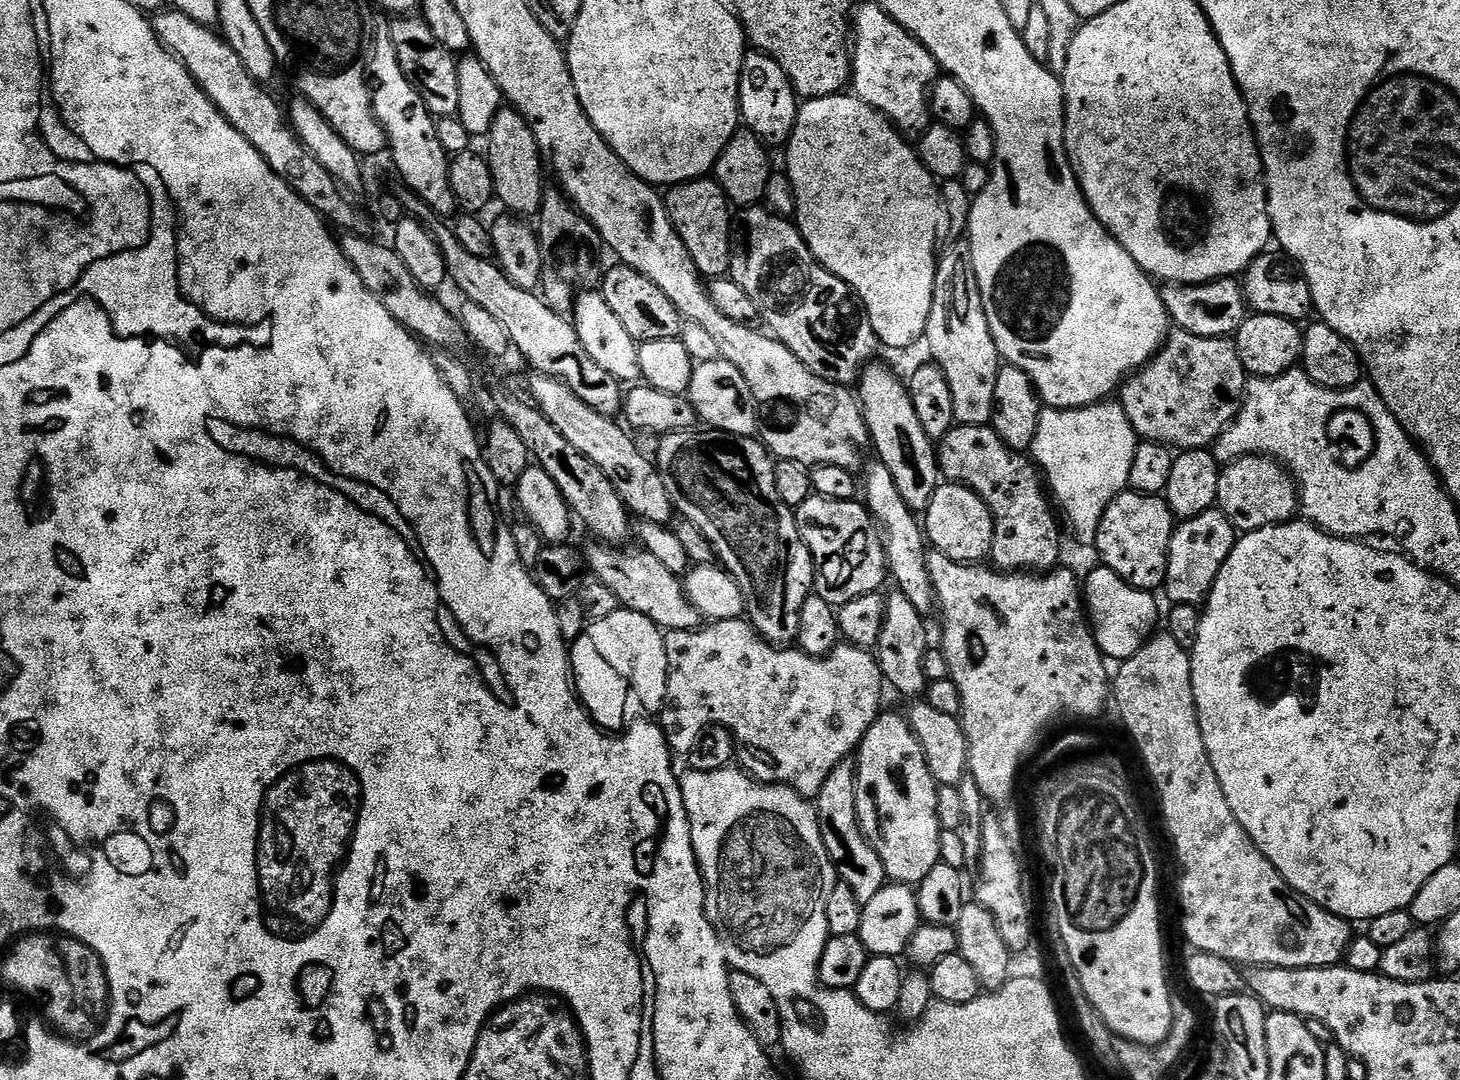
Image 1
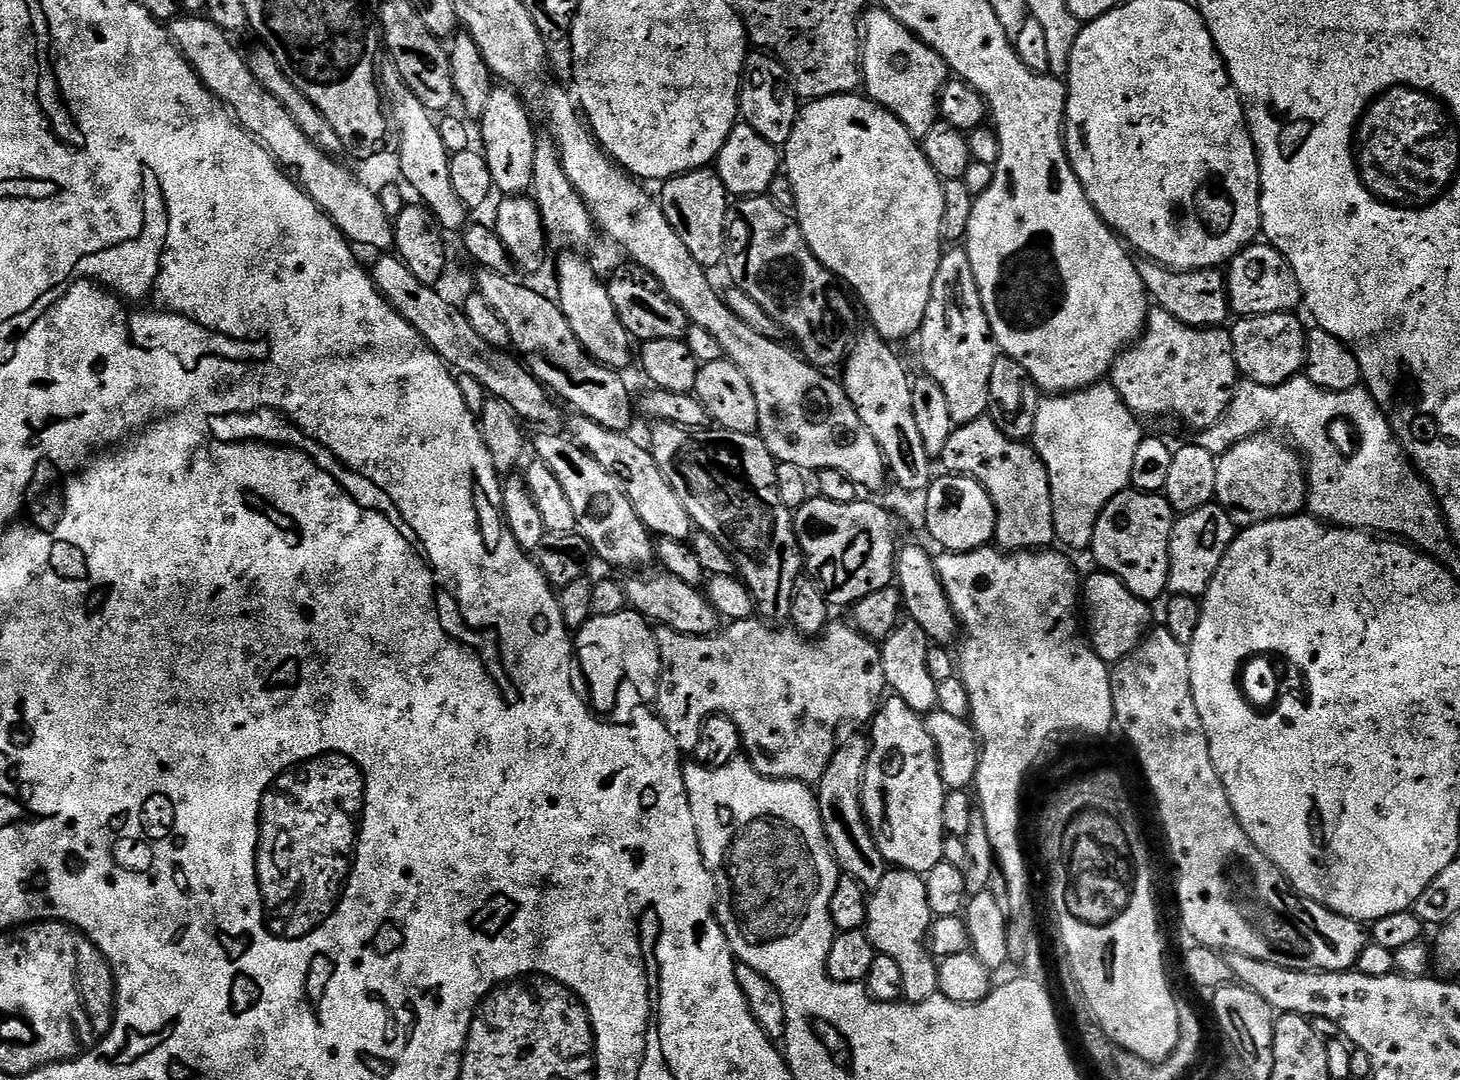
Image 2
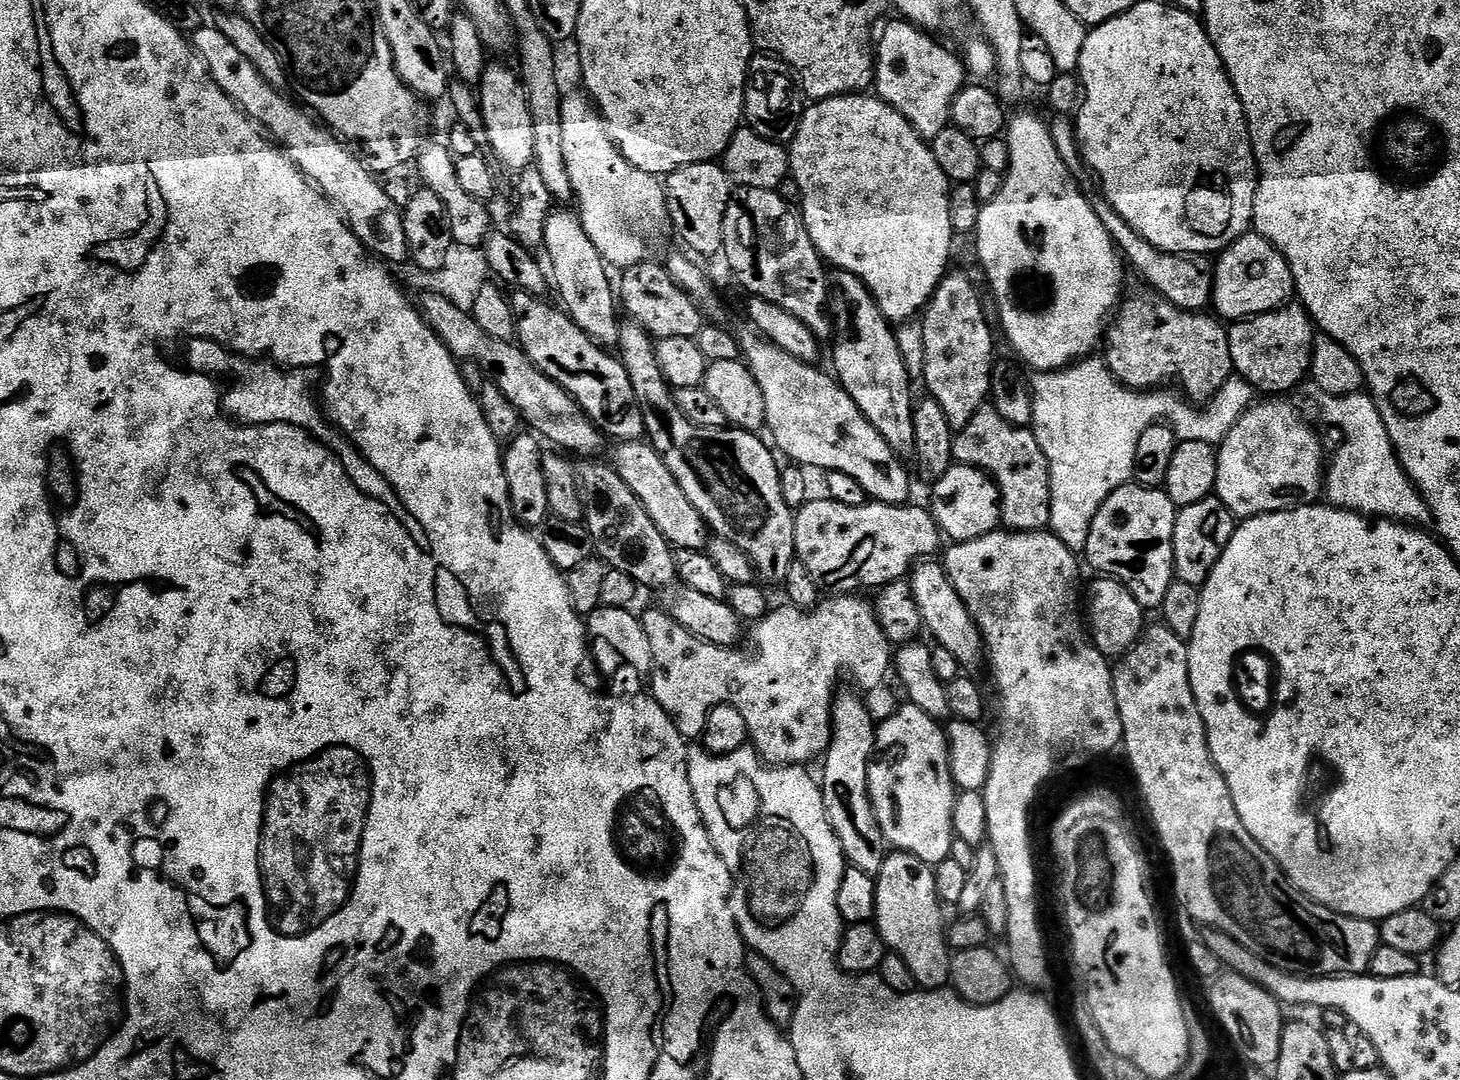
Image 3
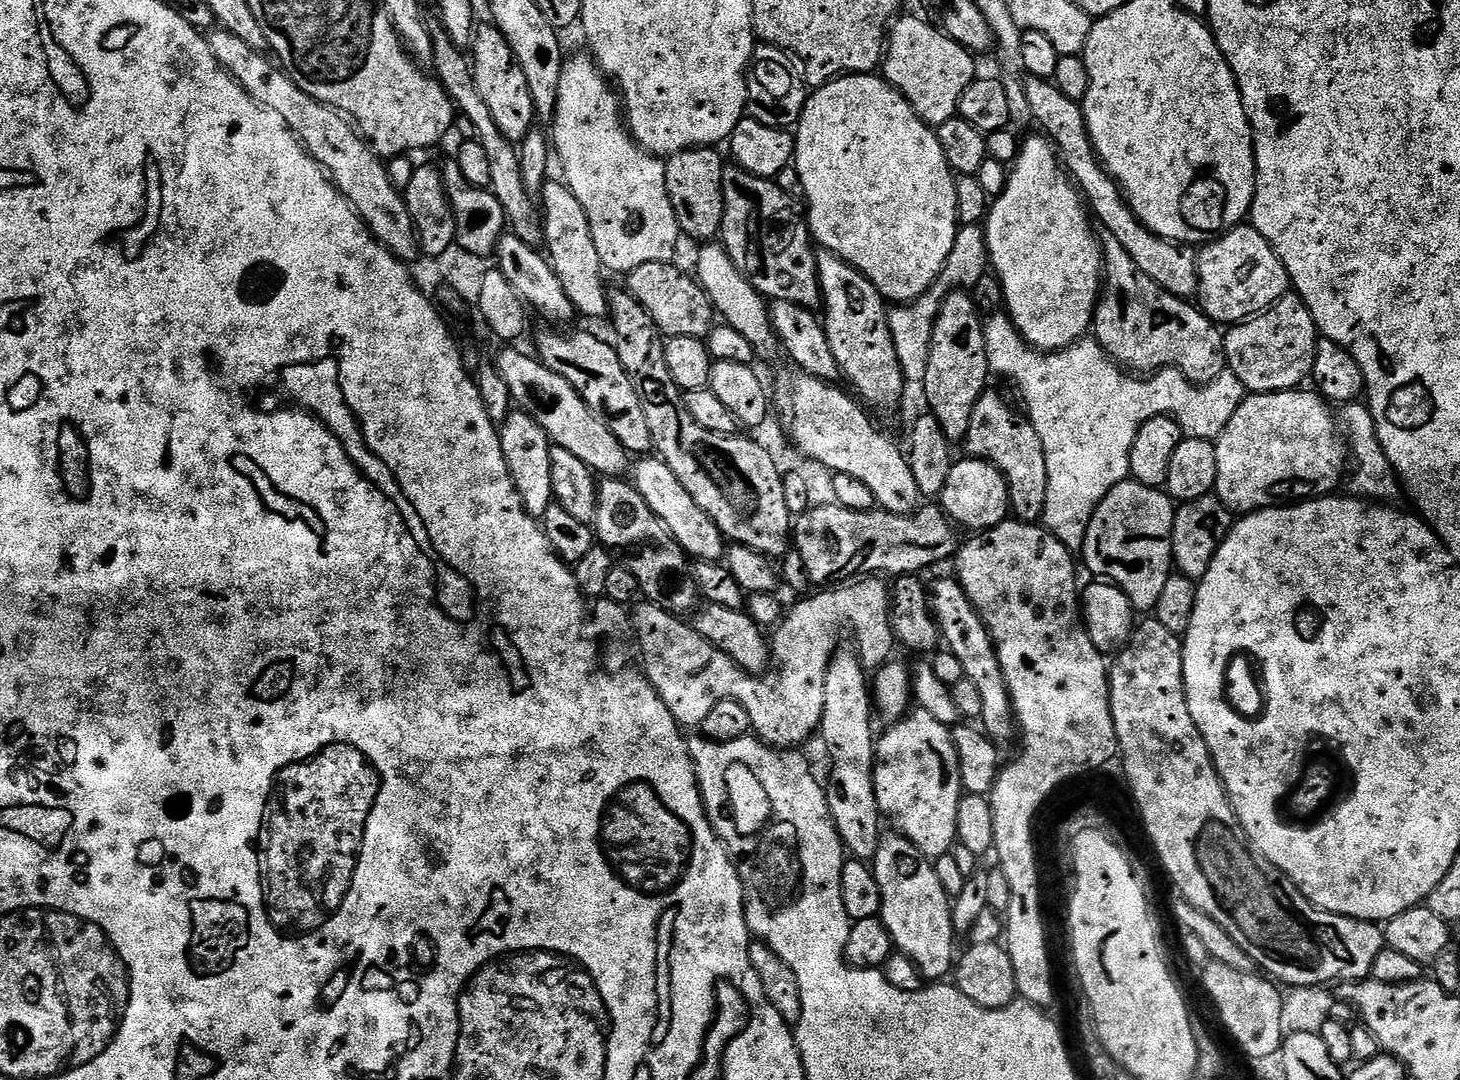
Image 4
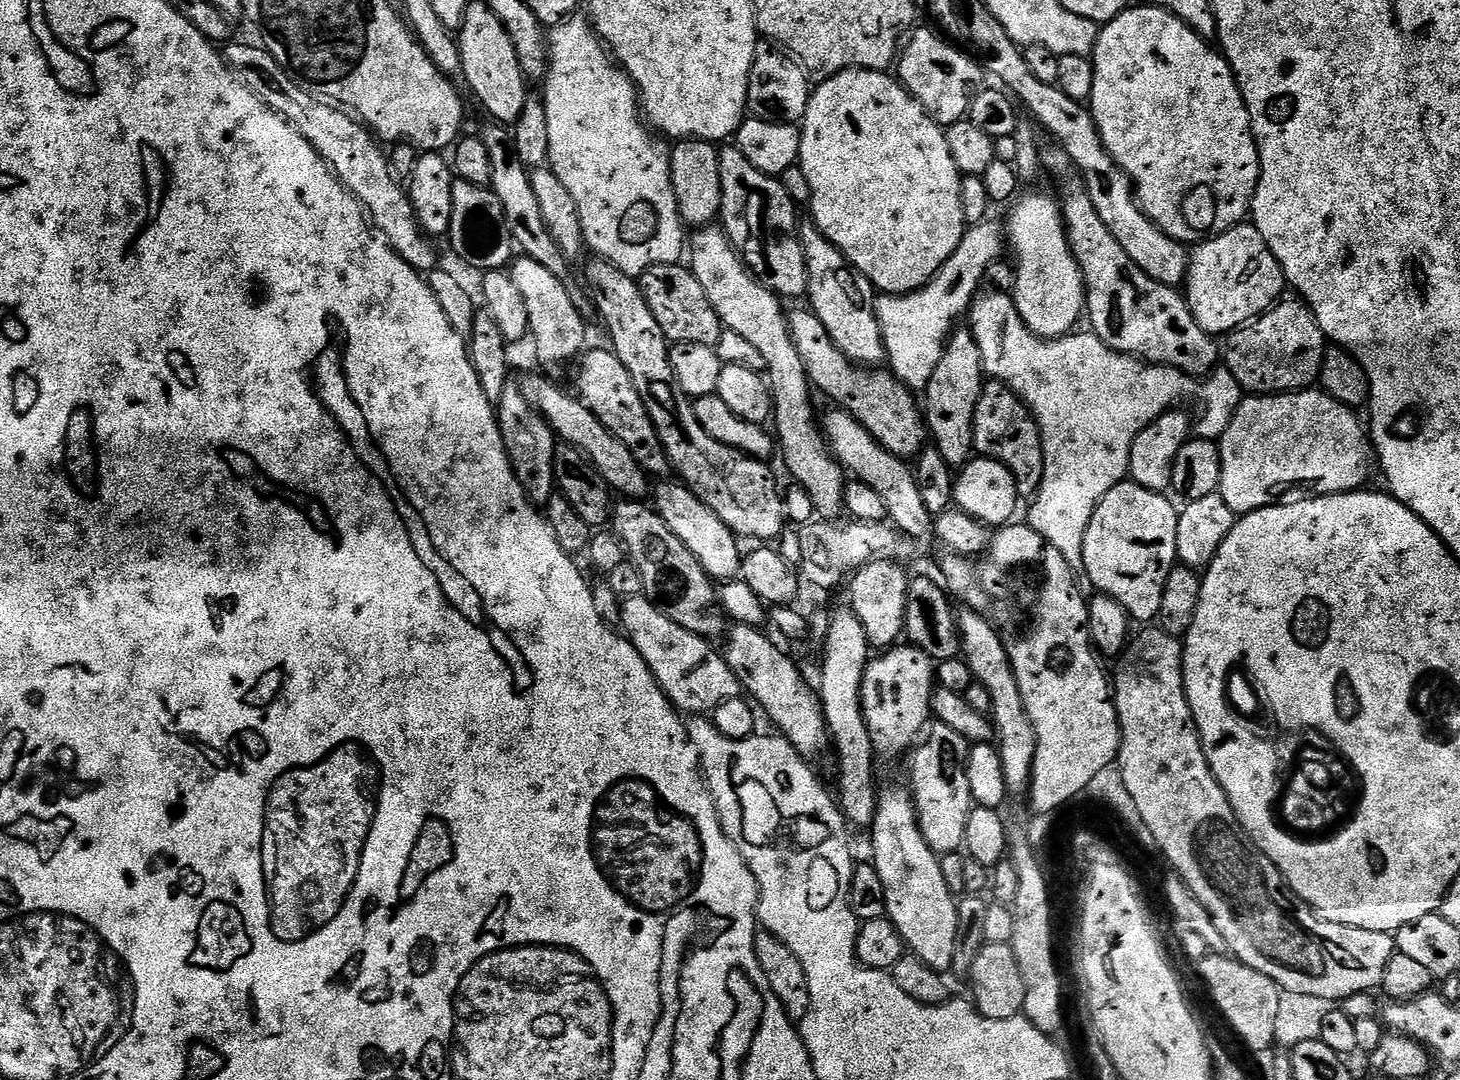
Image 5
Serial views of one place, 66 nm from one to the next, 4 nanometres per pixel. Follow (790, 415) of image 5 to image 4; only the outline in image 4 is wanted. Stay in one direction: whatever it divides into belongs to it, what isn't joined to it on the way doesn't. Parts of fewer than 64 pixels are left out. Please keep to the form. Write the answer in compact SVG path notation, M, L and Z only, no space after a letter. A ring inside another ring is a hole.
M708 242L701 248L704 249L696 256L694 276L712 303L715 315L719 319L721 316L724 319L721 321L727 327L738 330L738 334L742 334L742 338L750 342L753 353L759 359L760 356L764 360L774 359L776 352L778 353L778 341L776 331L768 323L768 304L765 297L756 292L752 283L734 266L723 243Z

